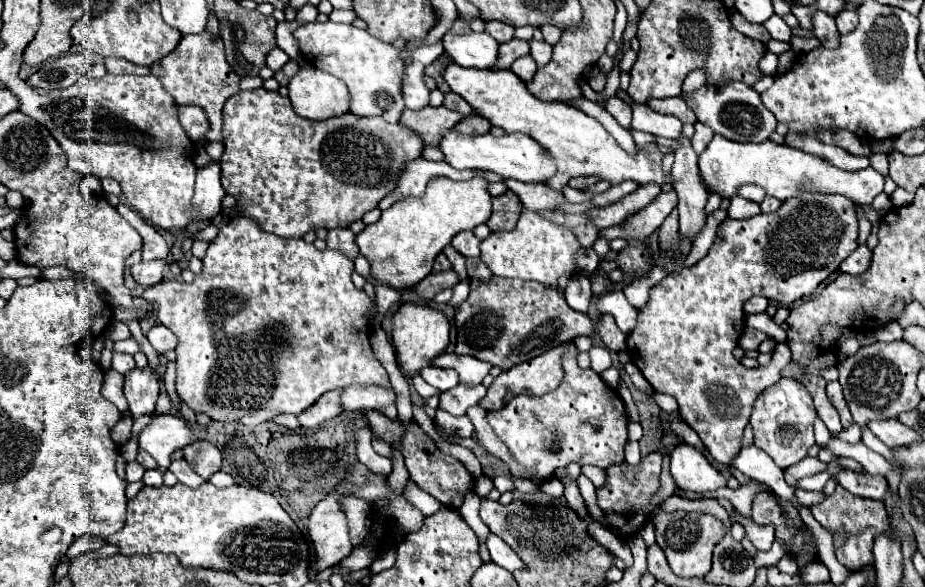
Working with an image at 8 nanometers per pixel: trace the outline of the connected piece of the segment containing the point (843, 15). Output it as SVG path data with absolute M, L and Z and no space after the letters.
M842 10L840 14L836 14L836 26L840 30L840 34L852 32L858 24L858 14L856 10Z

